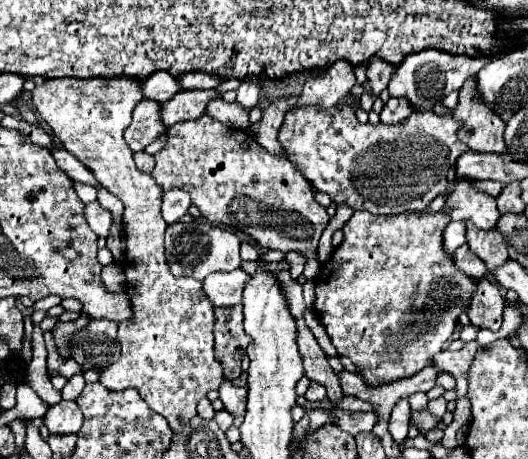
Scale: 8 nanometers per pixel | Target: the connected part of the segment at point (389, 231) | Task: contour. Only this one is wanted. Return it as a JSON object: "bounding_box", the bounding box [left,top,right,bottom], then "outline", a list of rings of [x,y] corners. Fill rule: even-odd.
{"bounding_box":[314,206,478,386],"outline":[[[446,206],[440,210],[440,212],[430,212],[430,210],[424,210],[424,212],[412,212],[412,214],[398,214],[398,216],[392,216],[392,218],[380,218],[376,214],[370,214],[366,210],[360,210],[360,212],[354,212],[354,216],[344,224],[342,232],[344,232],[344,240],[342,244],[332,252],[332,256],[322,264],[320,268],[320,274],[314,278],[314,284],[316,284],[316,300],[314,300],[314,312],[318,314],[320,322],[324,324],[332,344],[336,346],[338,354],[340,356],[348,356],[356,368],[360,370],[360,376],[362,380],[368,384],[368,386],[382,386],[382,384],[390,384],[390,382],[396,382],[396,380],[402,380],[402,378],[410,378],[414,376],[418,370],[426,368],[426,366],[432,366],[434,364],[434,356],[444,350],[446,342],[450,340],[456,324],[458,324],[458,316],[462,312],[468,310],[470,306],[470,300],[472,300],[472,294],[476,292],[476,286],[478,286],[478,280],[472,278],[472,276],[466,276],[464,272],[460,272],[456,266],[454,266],[454,258],[450,254],[444,252],[444,246],[442,246],[442,232],[444,228],[450,224],[450,216],[448,216],[448,210]]]}

